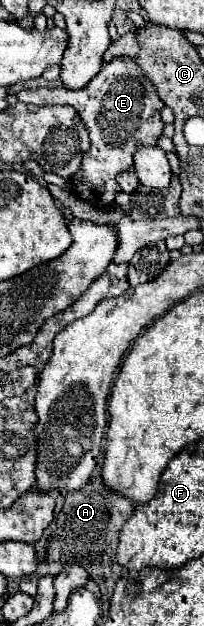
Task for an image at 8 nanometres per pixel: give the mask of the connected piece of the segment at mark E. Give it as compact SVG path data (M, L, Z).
M129 55L115 57L111 63L105 63L103 69L89 81L89 85L85 89L79 89L79 91L69 91L69 89L63 89L63 87L23 89L23 91L17 93L17 99L25 101L25 103L33 103L33 105L71 105L77 111L77 115L81 117L81 121L85 123L85 127L89 131L91 147L89 147L89 151L85 151L85 155L81 159L81 167L69 179L67 189L69 189L69 193L73 193L81 201L89 201L97 209L115 207L115 197L121 191L121 187L115 181L117 173L121 173L121 171L125 171L133 165L133 153L137 151L137 147L157 145L157 141L163 133L163 127L165 127L165 123L161 121L161 109L165 107L165 103L159 99L155 85L143 75L141 67Z

